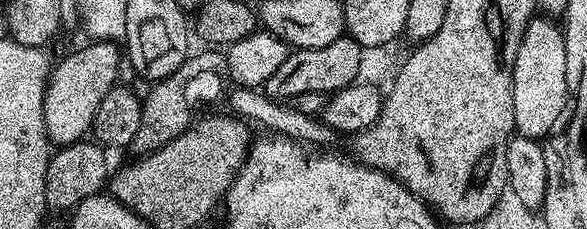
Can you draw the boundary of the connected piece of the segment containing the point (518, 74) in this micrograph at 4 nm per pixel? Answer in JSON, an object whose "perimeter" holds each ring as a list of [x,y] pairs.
{"perimeter":[[[533,18],[529,23],[527,23],[527,29],[525,30],[525,34],[521,38],[521,46],[517,50],[517,58],[513,62],[513,118],[515,119],[515,132],[519,133],[523,136],[527,136],[533,140],[539,140],[540,138],[546,138],[551,136],[552,133],[556,131],[557,126],[555,123],[558,122],[559,119],[562,121],[564,119],[565,113],[563,111],[568,111],[569,108],[569,81],[567,78],[567,51],[565,50],[565,42],[563,41],[563,33],[564,29],[562,27],[559,28],[554,19],[551,18]]]}

